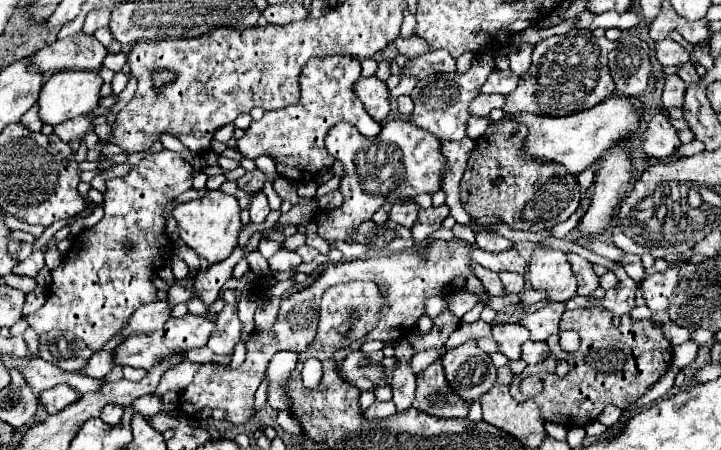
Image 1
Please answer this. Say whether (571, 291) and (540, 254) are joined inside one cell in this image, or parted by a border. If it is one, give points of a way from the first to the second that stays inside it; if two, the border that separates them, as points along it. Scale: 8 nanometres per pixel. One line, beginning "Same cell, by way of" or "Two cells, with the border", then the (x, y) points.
Same cell, by way of (571, 289), (540, 271)

